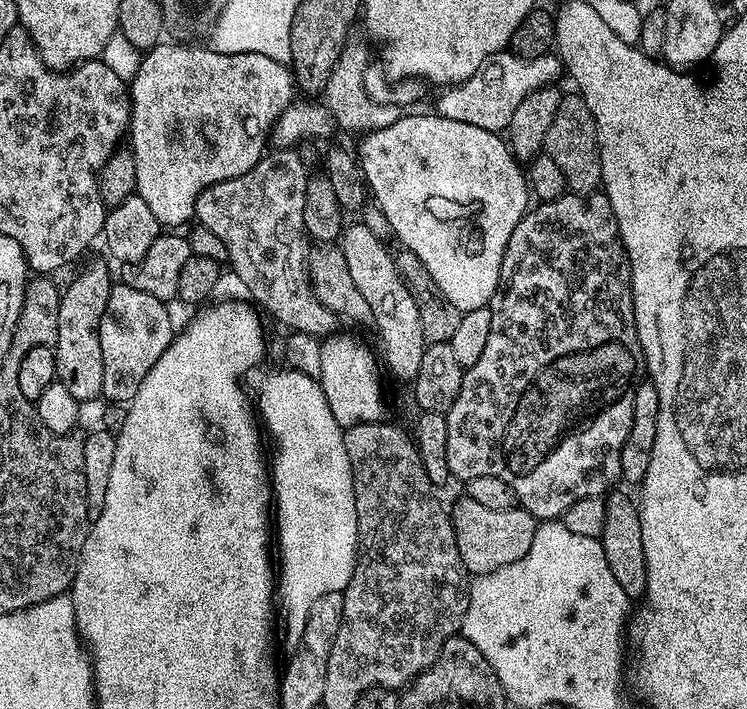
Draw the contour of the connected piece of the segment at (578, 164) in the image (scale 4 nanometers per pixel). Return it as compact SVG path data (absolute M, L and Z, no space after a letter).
M579 94L563 95L558 111L550 124L543 151L554 159L564 174L567 191L572 194L591 194L601 187L602 166L600 165L600 143L598 130L594 122L594 114L590 114L590 106Z

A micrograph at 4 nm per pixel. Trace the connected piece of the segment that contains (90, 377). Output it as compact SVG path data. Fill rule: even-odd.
M96 260L88 264L63 289L58 306L58 338L54 345L56 354L56 379L74 398L81 402L99 397L102 393L102 342L100 341L100 323L102 314L106 314L106 302L110 302L114 277L102 261Z

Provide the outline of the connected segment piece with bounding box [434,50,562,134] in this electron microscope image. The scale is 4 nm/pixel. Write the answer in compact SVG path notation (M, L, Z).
M505 50L495 52L470 78L461 84L445 87L444 92L436 100L435 115L450 118L454 122L466 122L466 126L478 126L482 130L500 134L510 126L510 118L514 118L514 110L522 103L522 98L535 88L542 88L556 82L562 76L560 57L556 54L539 56L538 58L518 58Z

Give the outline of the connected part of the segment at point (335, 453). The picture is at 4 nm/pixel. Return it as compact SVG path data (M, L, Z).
M281 366L277 372L268 372L260 380L260 393L257 396L254 396L254 404L258 409L259 419L262 421L263 431L266 433L267 439L270 441L272 439L272 444L276 447L276 457L273 455L270 460L270 479L272 481L272 494L274 497L274 540L278 545L280 544L280 556L278 552L278 616L284 619L284 640L289 644L289 649L296 649L300 644L300 639L302 638L302 632L306 630L306 620L310 618L310 609L313 608L314 602L318 602L318 598L322 598L322 594L330 594L331 592L343 592L344 587L350 582L350 578L354 574L356 569L356 557L358 555L358 549L360 546L360 535L358 534L358 510L354 506L354 478L352 477L352 467L350 466L350 454L346 450L346 442L344 441L344 428L335 420L334 413L330 410L330 405L326 400L326 394L323 393L323 390L320 388L320 381L315 376L307 376L301 372L294 372L291 368L287 366Z

